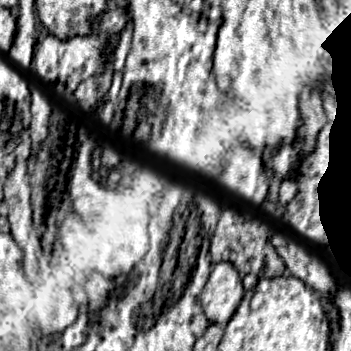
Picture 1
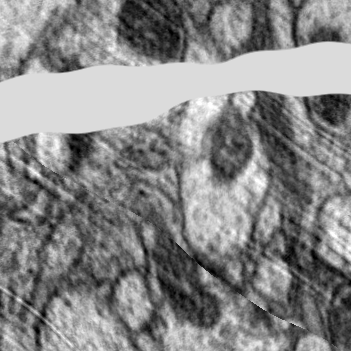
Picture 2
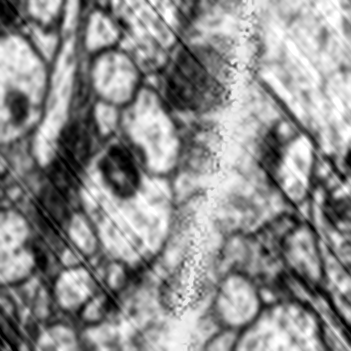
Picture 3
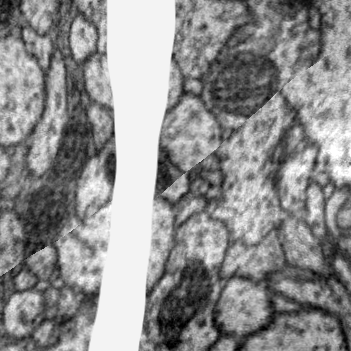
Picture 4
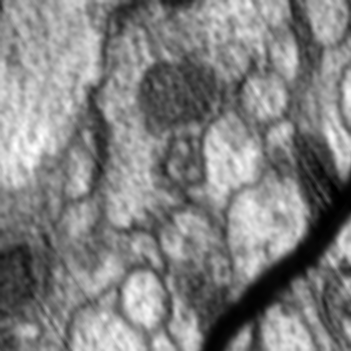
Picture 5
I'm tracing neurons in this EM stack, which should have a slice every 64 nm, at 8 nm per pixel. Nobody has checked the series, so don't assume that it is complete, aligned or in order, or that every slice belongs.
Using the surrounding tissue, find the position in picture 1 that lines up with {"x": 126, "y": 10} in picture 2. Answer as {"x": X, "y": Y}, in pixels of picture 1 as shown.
{"x": 166, "y": 102}

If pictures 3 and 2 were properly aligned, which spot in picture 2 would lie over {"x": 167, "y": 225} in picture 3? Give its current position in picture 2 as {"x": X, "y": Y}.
{"x": 185, "y": 225}

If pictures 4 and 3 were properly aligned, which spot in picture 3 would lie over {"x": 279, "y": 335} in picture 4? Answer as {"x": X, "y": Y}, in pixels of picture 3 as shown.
{"x": 265, "y": 332}

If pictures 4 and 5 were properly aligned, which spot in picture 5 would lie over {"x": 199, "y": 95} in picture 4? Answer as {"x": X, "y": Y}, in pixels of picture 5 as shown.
{"x": 224, "y": 101}

